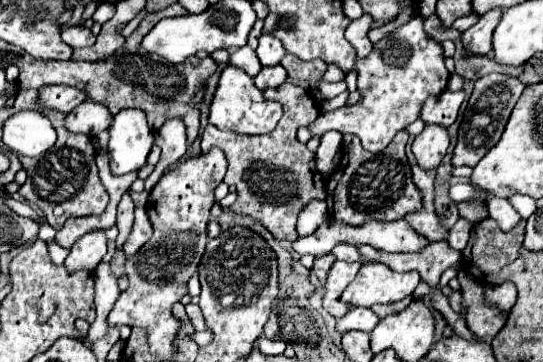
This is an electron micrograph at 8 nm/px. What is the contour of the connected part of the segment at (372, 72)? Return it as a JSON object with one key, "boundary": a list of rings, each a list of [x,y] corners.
{"boundary":[[[413,17],[409,23],[397,27],[391,35],[373,43],[373,51],[365,59],[357,59],[355,71],[357,91],[361,95],[359,103],[321,113],[309,125],[309,129],[313,135],[323,135],[327,131],[357,135],[361,145],[371,153],[383,151],[397,131],[405,129],[419,117],[423,99],[429,95],[439,95],[443,89],[447,89],[449,81],[441,45],[423,31],[423,17]]]}

